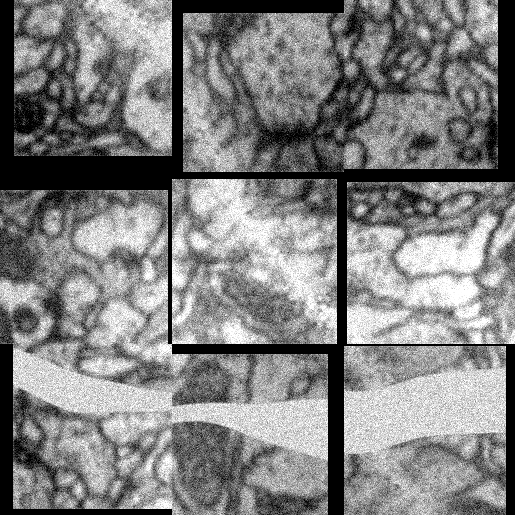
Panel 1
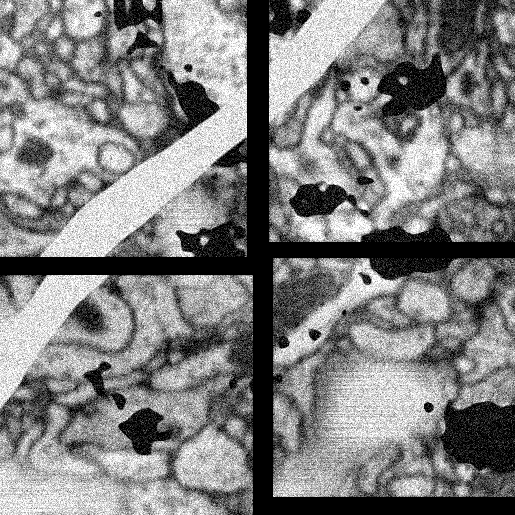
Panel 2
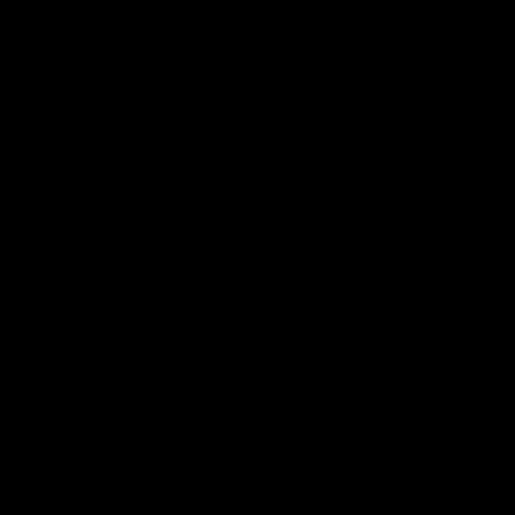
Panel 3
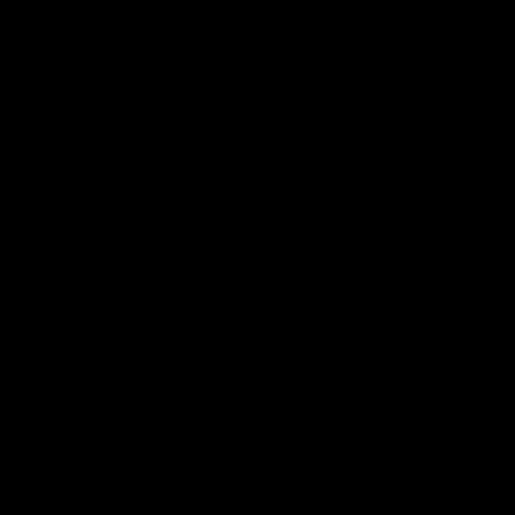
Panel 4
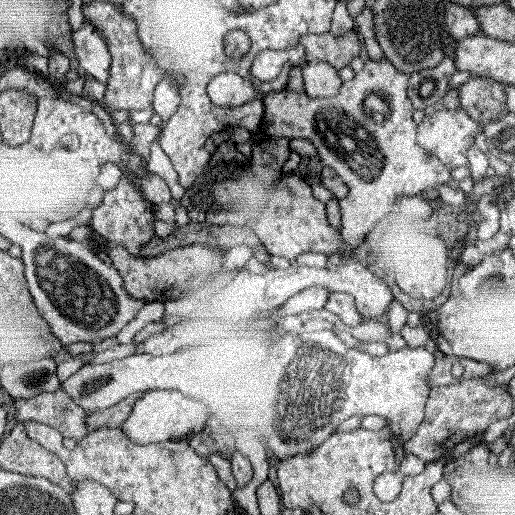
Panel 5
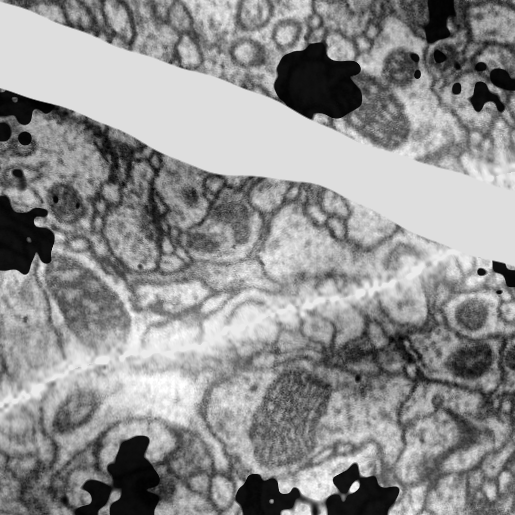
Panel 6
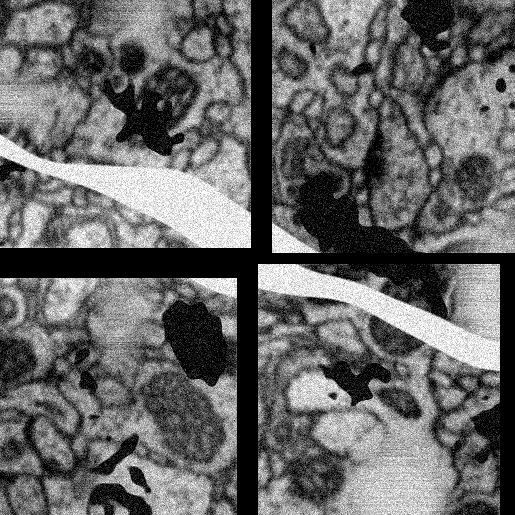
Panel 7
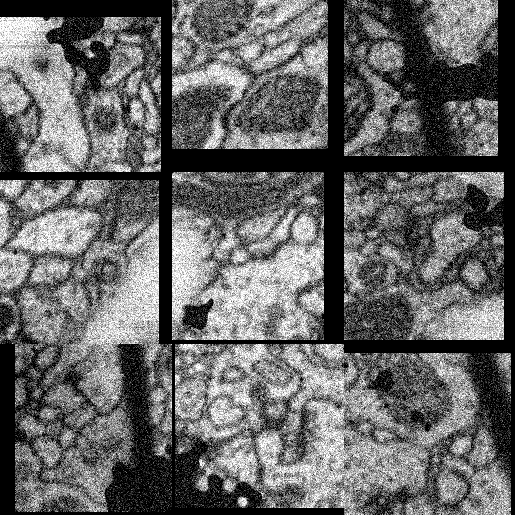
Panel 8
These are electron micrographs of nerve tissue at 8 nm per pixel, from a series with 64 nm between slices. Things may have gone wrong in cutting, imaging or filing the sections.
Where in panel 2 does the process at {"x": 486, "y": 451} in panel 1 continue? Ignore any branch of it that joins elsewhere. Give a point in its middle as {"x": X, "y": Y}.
{"x": 27, "y": 438}

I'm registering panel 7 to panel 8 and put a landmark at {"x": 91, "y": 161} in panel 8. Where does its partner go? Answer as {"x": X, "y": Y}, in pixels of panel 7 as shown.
{"x": 459, "y": 494}

